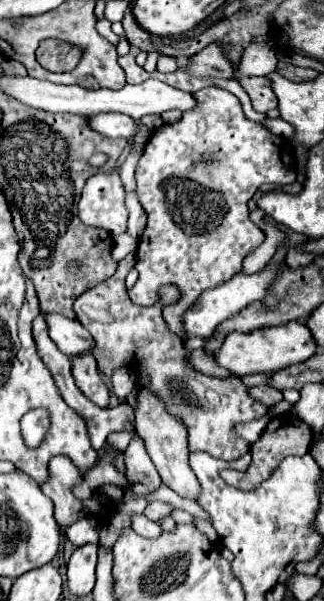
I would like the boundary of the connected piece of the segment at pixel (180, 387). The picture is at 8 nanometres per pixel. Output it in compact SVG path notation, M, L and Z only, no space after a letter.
M135 254L125 256L119 262L117 272L113 274L113 278L109 278L107 282L101 282L101 286L97 286L95 290L89 290L85 294L81 294L75 304L75 316L77 320L89 330L89 334L95 340L95 346L91 350L91 354L95 356L97 364L99 364L99 372L105 374L107 378L113 376L115 370L119 368L127 368L131 364L137 364L139 370L145 372L147 384L145 388L155 394L167 408L167 412L175 418L181 418L181 422L185 424L187 432L189 432L189 450L191 452L207 452L213 458L221 460L233 460L243 456L249 450L249 442L243 440L235 426L239 422L249 422L249 420L257 420L261 416L267 414L267 406L263 402L257 402L247 390L247 386L243 384L241 378L237 376L229 376L229 378L213 378L207 376L199 370L195 370L189 362L187 356L181 356L181 348L167 348L167 330L165 330L165 322L161 318L161 304L157 306L137 306L131 302L131 298L127 296L127 288L125 288L125 276L127 272L135 266Z

